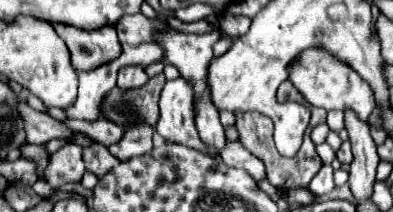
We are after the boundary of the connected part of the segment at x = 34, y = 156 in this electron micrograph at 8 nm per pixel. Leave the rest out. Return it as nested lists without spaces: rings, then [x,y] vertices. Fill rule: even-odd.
[[[24,144],[24,146],[22,146],[22,154],[38,164],[38,174],[40,174],[40,178],[42,178],[42,176],[44,176],[44,168],[46,168],[46,164],[48,164],[48,154],[46,154],[44,146]]]

